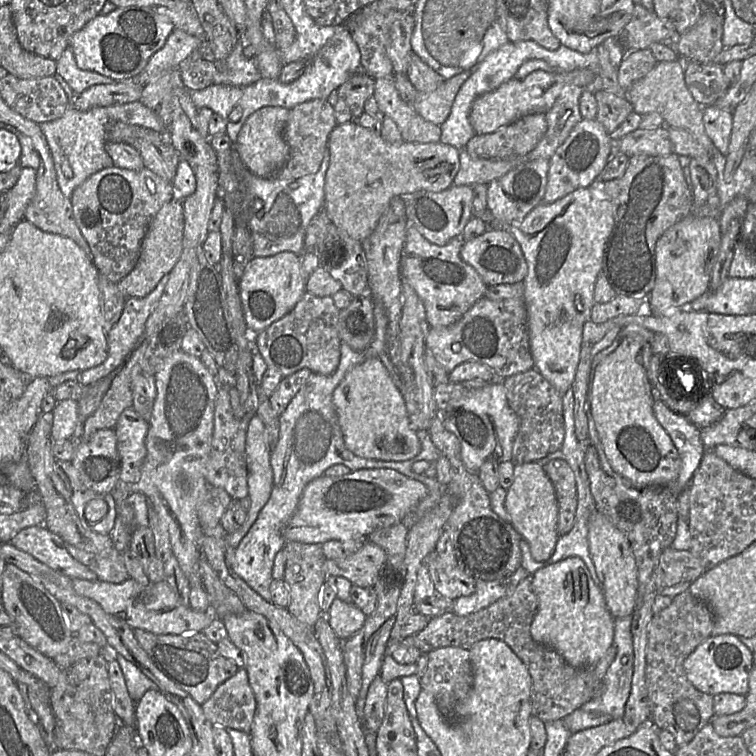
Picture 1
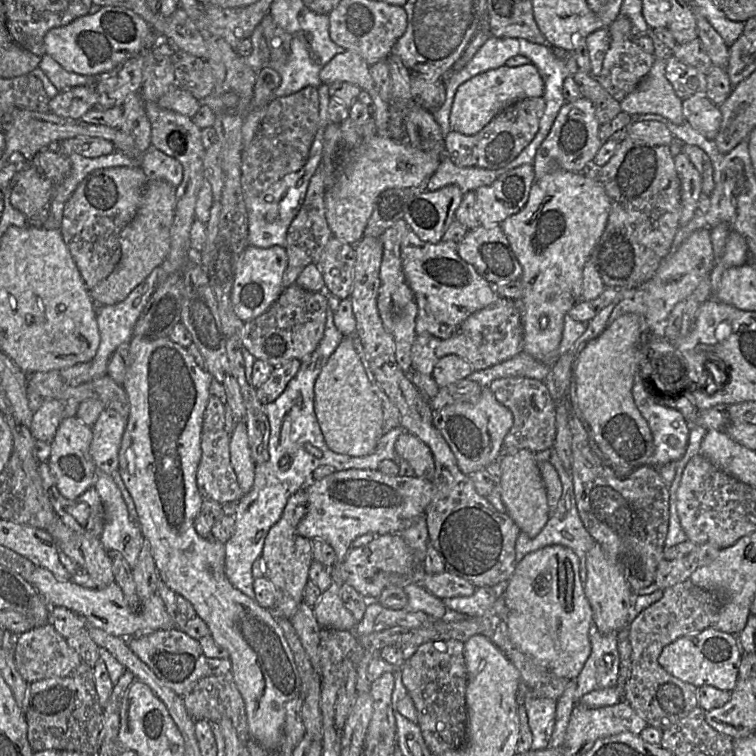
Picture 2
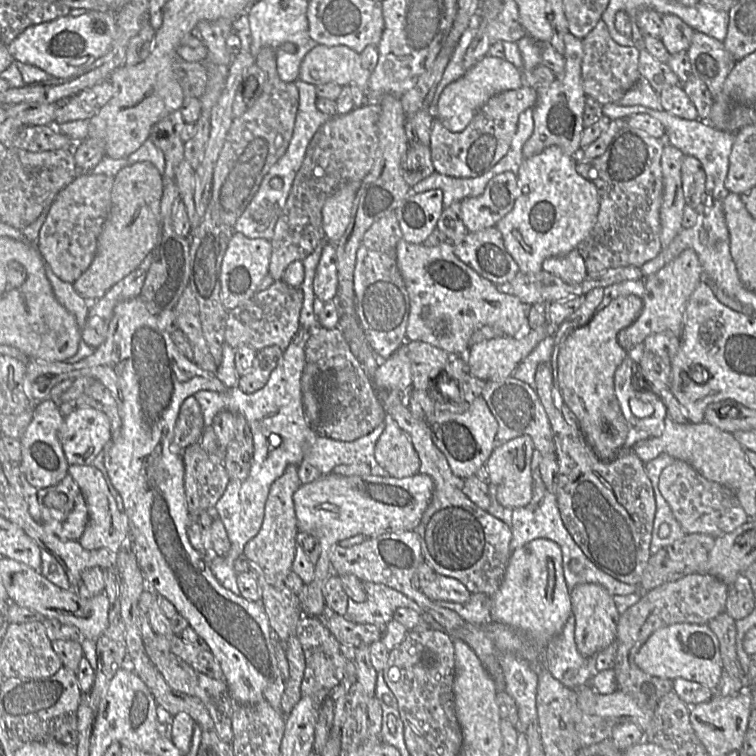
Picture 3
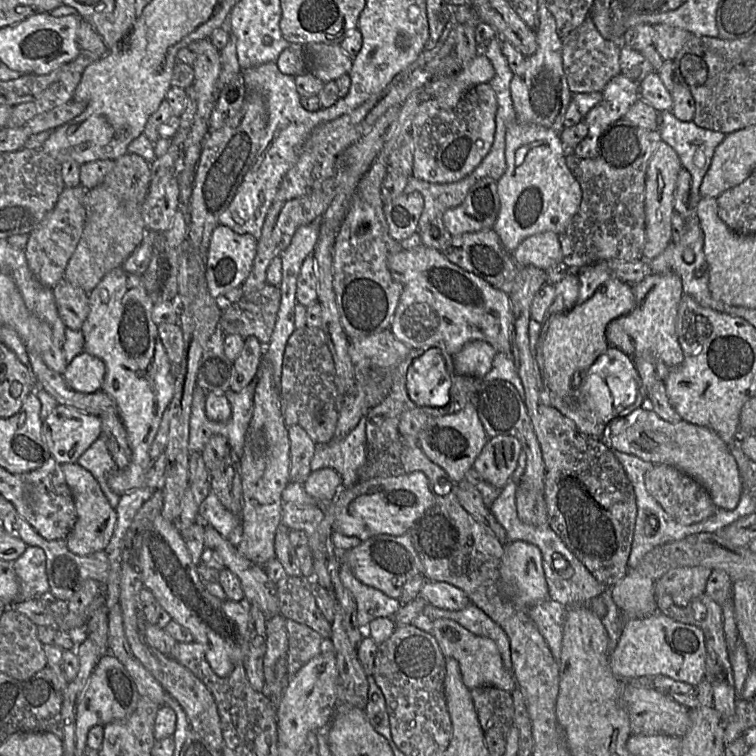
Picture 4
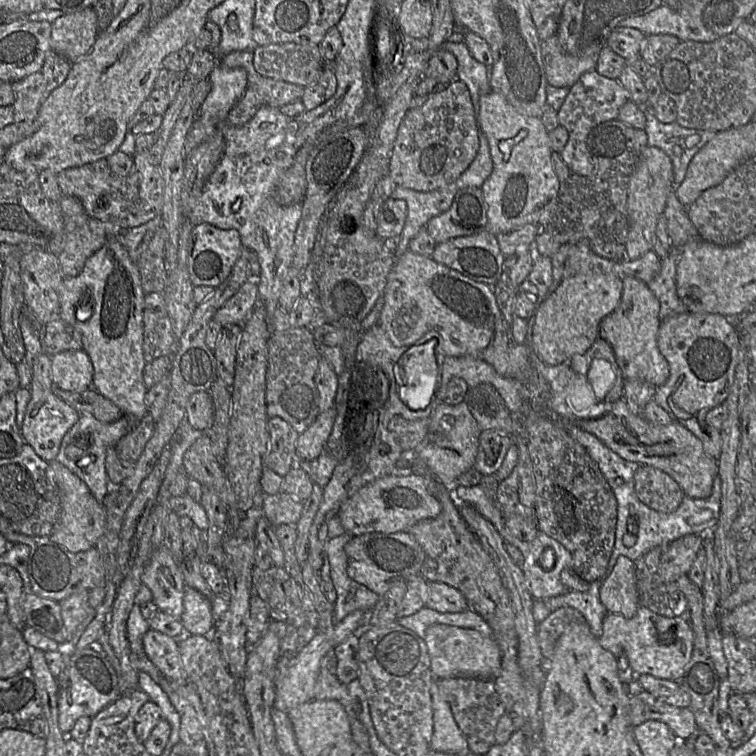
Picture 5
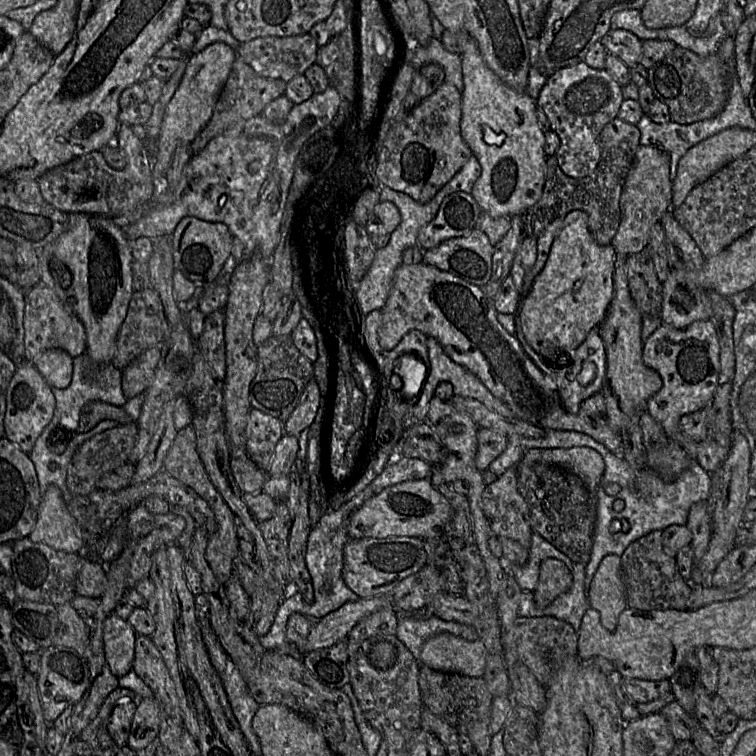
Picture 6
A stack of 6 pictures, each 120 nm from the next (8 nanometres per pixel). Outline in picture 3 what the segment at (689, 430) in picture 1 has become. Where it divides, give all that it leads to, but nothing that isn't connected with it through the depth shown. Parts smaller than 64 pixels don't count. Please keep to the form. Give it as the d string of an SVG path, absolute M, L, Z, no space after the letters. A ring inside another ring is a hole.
M630 355L623 360L614 375L614 390L621 411L634 436L634 443L662 435L667 418L666 406L650 389L643 387L644 381L639 374L637 356Z

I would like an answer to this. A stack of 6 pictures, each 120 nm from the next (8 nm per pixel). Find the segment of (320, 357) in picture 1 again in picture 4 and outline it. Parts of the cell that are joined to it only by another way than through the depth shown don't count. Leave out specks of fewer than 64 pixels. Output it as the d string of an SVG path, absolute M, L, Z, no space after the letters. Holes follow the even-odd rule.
M267 283L222 309L219 328L225 335L256 337L267 344L275 327L280 301L279 287Z

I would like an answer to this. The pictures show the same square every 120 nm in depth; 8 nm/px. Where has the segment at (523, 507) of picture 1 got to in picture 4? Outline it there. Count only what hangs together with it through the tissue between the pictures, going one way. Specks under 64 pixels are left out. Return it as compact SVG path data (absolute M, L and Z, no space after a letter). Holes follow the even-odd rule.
M513 436L489 438L473 468L485 481L502 489L511 481L522 451L521 442Z

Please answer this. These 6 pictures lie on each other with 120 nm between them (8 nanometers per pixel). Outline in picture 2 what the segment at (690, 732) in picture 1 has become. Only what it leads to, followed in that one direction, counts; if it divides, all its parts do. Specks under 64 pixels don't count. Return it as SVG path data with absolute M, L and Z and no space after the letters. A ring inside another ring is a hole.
M690 579L663 590L662 598L639 612L629 624L629 642L631 645L631 670L626 681L622 697L641 716L648 726L662 731L677 724L693 709L698 707L698 687L684 682L668 673L658 662L662 650L677 639L698 633L711 627L720 613L721 603L710 591L692 584Z

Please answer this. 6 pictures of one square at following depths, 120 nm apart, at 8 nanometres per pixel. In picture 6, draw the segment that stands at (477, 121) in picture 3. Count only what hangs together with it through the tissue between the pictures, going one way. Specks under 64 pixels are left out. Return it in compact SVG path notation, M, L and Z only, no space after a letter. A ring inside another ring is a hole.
M444 82L405 119L392 125L383 142L378 144L374 174L379 181L419 203L429 201L472 156L461 136L461 117L462 94L454 85Z

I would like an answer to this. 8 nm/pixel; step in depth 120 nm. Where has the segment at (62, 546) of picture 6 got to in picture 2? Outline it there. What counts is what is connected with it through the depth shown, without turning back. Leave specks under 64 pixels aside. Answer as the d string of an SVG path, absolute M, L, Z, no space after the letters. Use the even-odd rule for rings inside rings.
M99 472L93 487L99 494L105 511L105 523L99 539L107 550L117 550L133 567L145 541L141 529L129 512L114 479Z

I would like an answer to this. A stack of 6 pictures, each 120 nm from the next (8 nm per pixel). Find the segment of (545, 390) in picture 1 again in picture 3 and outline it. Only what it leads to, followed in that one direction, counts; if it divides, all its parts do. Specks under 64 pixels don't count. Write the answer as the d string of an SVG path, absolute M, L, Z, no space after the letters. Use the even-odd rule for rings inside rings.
M509 377L500 381L486 381L481 396L487 402L498 423L498 430L494 439L495 448L514 438L527 435L531 438L534 449L542 457L554 452L551 424L534 387L521 380Z

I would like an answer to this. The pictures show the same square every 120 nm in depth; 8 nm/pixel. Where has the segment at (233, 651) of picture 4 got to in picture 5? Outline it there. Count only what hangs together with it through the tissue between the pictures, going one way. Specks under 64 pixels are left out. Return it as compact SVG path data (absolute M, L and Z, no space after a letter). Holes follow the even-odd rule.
M157 548L141 576L141 585L152 593L152 601L159 611L179 619L184 609L186 584L183 573L171 553Z

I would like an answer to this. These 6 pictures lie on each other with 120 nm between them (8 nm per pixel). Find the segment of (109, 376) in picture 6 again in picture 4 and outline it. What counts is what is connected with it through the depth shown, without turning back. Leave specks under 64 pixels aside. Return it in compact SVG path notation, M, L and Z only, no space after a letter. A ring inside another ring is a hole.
M103 436L98 438L79 458L78 463L87 469L98 481L102 491L112 507L119 503L119 496L113 492L108 483L108 475L116 469L116 465L109 452Z

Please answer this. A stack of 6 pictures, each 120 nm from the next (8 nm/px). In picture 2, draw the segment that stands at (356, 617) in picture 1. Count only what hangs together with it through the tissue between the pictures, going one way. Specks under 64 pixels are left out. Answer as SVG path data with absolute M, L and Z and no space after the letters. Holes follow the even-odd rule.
M335 580L322 592L312 609L323 628L354 631L357 626L358 620L344 606L340 597L339 583Z

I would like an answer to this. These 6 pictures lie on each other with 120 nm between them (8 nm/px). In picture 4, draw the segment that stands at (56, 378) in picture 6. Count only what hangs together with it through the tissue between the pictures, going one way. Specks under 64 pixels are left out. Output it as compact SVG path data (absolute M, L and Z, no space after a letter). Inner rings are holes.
M82 352L67 363L62 373L66 385L73 391L90 394L101 391L105 365L97 357Z

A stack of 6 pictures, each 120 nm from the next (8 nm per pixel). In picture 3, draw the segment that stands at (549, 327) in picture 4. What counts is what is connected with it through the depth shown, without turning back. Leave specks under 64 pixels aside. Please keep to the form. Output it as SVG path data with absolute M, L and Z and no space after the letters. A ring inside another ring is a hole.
M619 296L598 311L587 324L572 330L560 347L555 345L553 348L551 365L555 386L562 398L561 411L566 417L570 417L569 410L573 413L586 441L601 460L611 461L621 450L631 449L635 444L615 395L614 375L628 355L628 351L618 343L617 335L635 322L642 308L641 298Z

